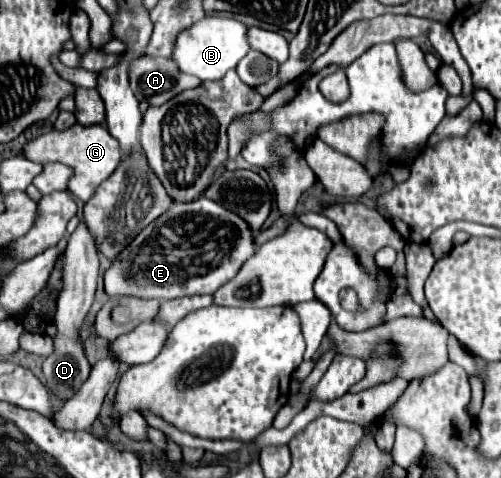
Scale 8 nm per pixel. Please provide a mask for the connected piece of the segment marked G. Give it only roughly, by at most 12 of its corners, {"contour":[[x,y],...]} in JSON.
{"contour":[[76,123],[26,143],[30,161],[72,167],[68,191],[94,195],[120,163],[104,125]]}

